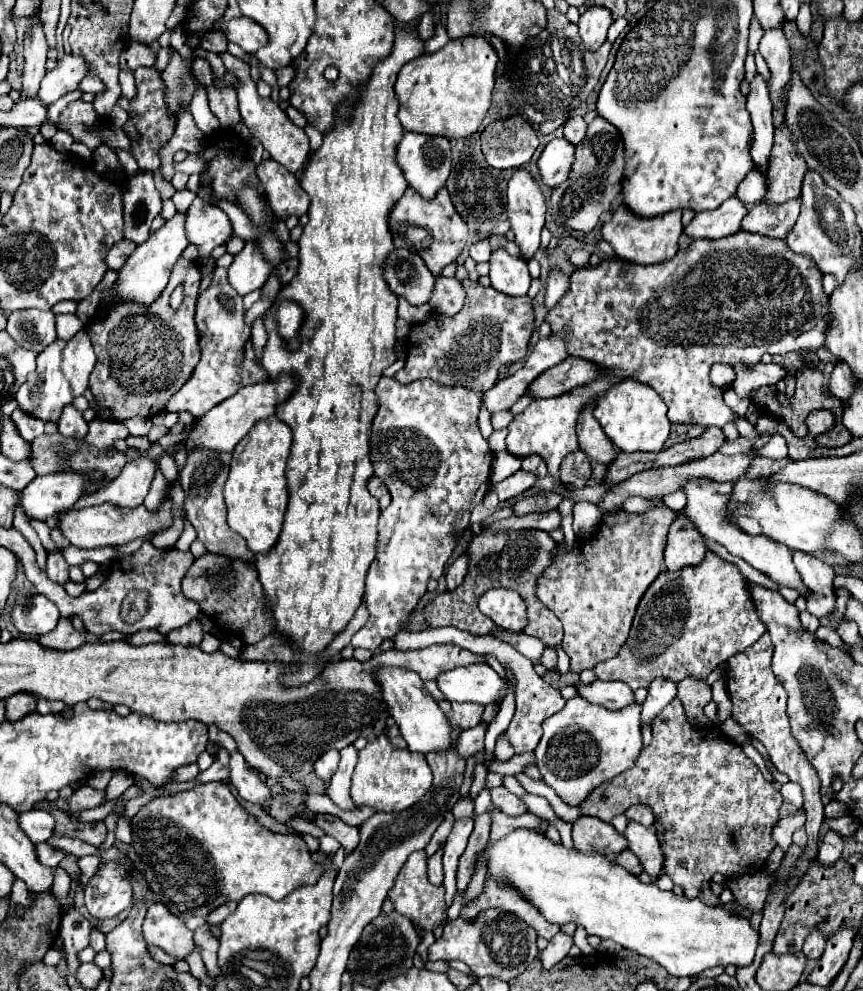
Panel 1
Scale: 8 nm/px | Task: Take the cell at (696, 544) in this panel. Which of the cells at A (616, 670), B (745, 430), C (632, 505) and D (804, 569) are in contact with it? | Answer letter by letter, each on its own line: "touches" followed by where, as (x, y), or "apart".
A: touches (687, 565)
B: apart
C: apart
D: apart

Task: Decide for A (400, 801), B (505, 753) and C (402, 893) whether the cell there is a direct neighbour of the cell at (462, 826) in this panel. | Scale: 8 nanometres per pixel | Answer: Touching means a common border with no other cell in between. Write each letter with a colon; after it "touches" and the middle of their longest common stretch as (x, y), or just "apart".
A: apart
B: apart
C: touches (444, 897)

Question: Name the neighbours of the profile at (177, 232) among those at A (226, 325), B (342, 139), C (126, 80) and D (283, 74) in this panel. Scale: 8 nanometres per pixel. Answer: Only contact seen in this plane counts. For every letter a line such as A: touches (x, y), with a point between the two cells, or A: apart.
A: apart
B: apart
C: apart
D: apart

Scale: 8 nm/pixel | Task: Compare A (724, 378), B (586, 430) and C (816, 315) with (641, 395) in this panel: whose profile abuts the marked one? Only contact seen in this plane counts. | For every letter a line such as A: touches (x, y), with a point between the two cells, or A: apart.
A: apart
B: touches (602, 429)
C: touches (647, 386)

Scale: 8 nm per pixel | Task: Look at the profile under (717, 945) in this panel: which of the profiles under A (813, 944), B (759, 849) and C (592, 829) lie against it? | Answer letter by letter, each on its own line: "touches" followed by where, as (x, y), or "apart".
A: apart
B: touches (700, 899)
C: touches (590, 852)

